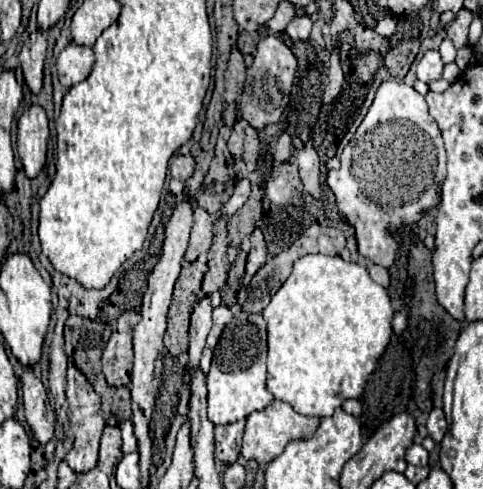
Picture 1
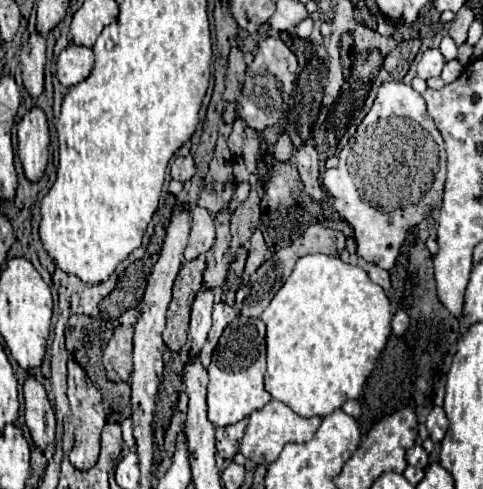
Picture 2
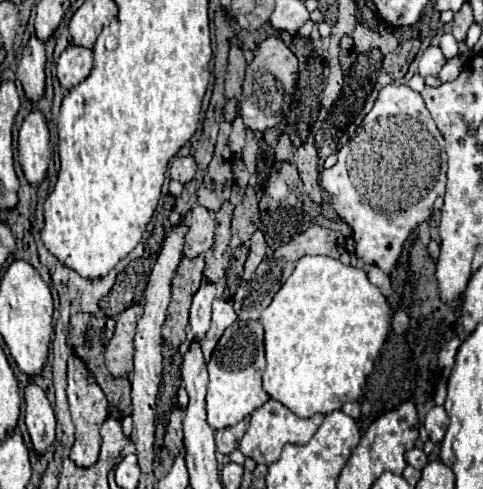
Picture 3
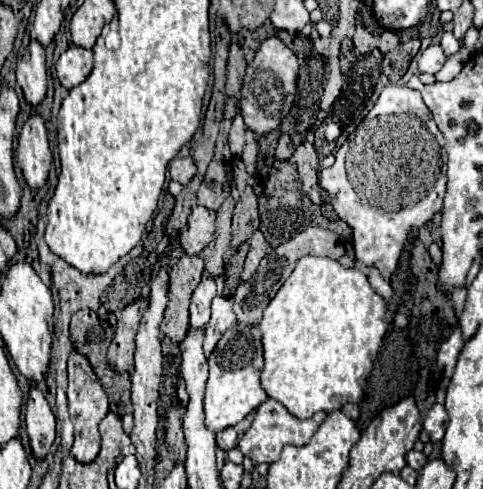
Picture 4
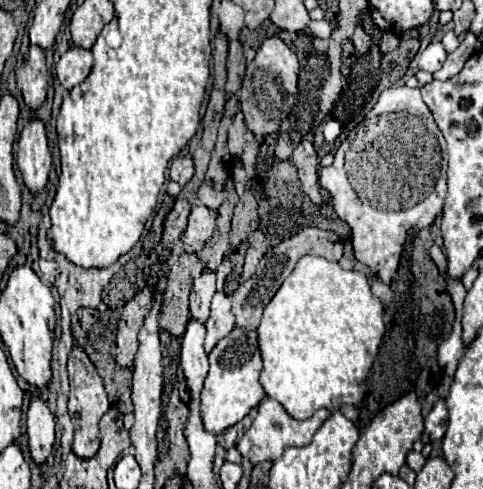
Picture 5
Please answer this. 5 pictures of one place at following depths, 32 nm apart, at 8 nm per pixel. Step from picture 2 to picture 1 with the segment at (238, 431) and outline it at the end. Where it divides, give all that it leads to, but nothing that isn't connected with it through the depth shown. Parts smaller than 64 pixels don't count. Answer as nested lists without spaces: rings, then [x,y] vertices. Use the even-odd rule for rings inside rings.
[[[246,420],[228,424],[228,426],[216,426],[216,430],[214,430],[214,434],[216,434],[216,458],[222,460],[224,464],[236,462],[236,458],[240,454],[244,426],[246,426]]]

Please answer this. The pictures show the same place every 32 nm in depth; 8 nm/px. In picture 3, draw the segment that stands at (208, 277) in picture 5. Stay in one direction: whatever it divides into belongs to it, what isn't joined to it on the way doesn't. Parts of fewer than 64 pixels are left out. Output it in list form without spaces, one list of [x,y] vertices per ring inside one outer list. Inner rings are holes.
[[[202,280],[198,292],[192,298],[190,308],[190,336],[202,340],[206,330],[210,328],[210,312],[212,312],[212,300],[216,298],[216,286],[208,284],[208,280]]]

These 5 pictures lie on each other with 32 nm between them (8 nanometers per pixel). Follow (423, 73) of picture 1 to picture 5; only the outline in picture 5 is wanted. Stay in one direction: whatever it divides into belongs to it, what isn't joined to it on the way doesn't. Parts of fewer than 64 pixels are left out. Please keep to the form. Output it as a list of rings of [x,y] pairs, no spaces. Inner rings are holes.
[[[432,42],[418,58],[418,66],[420,70],[426,70],[426,72],[436,72],[442,68],[444,60],[446,60],[446,50],[442,46],[442,42]]]

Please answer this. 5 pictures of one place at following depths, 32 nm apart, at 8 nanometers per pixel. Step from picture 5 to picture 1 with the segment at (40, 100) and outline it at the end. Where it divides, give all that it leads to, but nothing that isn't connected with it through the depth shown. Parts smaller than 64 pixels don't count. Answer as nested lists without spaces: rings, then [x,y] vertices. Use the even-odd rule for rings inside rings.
[[[34,30],[20,50],[20,66],[24,74],[24,82],[32,94],[42,90],[42,68],[46,60],[46,36],[40,30]]]

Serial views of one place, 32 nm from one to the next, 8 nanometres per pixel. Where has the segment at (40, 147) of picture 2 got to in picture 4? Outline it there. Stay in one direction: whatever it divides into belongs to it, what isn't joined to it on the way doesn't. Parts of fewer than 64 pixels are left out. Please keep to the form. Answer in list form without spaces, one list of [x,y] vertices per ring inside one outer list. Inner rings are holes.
[[[36,114],[24,124],[20,138],[18,138],[18,166],[24,174],[26,184],[32,190],[38,190],[46,184],[50,166],[52,166],[52,152],[48,146],[48,132],[44,120]]]

